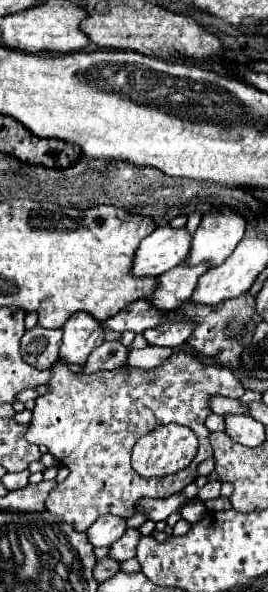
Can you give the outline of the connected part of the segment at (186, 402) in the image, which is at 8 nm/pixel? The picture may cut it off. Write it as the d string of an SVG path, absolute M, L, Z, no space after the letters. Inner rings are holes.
M185 351L173 353L155 369L133 369L127 365L127 367L117 367L115 371L99 371L95 375L73 375L73 371L65 363L57 361L53 365L53 375L49 381L49 393L41 395L35 401L33 419L29 423L29 431L25 433L29 443L45 445L61 465L71 469L71 475L49 493L45 501L45 509L51 511L53 515L61 515L67 523L73 523L77 531L87 531L101 515L115 515L123 519L135 515L139 499L145 499L145 497L165 499L175 493L181 493L185 485L197 479L197 465L213 455L213 447L207 441L207 427L205 427L207 413L211 413L211 407L209 407L211 395L239 399L243 393L245 393L245 387L241 385L241 379L233 375L229 369L203 365L199 363L199 359L195 359ZM167 423L189 427L199 440L198 452L191 461L191 465L175 475L151 477L151 479L141 477L139 473L135 473L135 469L129 463L131 449L139 437Z

